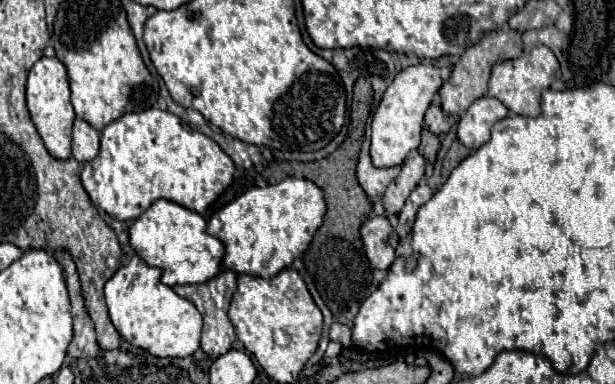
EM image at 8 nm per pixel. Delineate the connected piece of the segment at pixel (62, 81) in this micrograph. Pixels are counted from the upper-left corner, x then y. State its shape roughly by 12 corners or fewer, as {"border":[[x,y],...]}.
{"border":[[41,57],[27,107],[47,151],[71,157],[75,111],[67,69]]}

